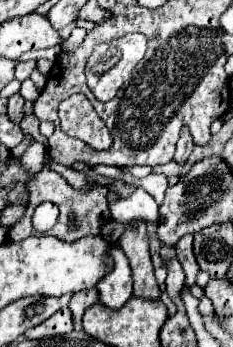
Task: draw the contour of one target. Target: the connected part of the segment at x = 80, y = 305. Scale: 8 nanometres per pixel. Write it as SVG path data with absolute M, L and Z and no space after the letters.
M91 288L91 290L83 290L83 292L77 292L71 302L69 302L69 310L73 314L73 322L75 322L75 330L81 330L81 316L83 312L97 304L99 302L99 294L97 294L97 288Z

